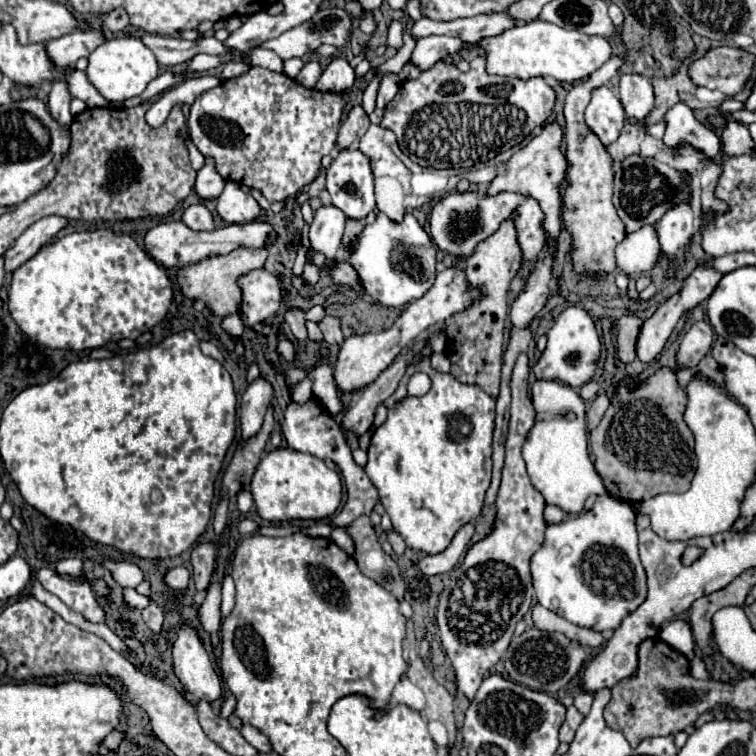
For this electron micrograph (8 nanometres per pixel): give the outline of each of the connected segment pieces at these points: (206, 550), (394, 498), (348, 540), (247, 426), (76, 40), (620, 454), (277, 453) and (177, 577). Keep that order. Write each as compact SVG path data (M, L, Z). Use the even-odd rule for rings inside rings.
M199 544L191 552L191 564L193 564L193 582L195 590L203 592L209 588L213 564L215 564L215 548L213 544Z
M421 358L407 368L399 388L384 405L388 411L387 419L373 432L371 446L367 450L369 460L365 472L373 486L379 490L381 504L393 522L393 530L405 540L407 548L425 554L439 554L451 544L461 526L475 522L483 514L485 492L491 484L493 468L491 442L495 430L495 400L487 396L479 386L461 384L451 374L433 370L429 366L429 358ZM415 372L425 372L431 378L431 390L419 398L407 396L407 382Z
M333 530L333 532L331 532L331 540L333 540L339 548L343 548L349 556L353 556L353 552L355 552L355 542L353 542L353 538L349 536L347 530Z
M257 376L253 382L249 382L245 394L241 396L241 440L249 440L259 432L273 394L275 388L265 376Z
M77 30L73 34L55 38L47 42L47 56L57 68L69 68L73 66L79 58L89 56L99 44L103 42L101 32L97 30Z
M669 368L657 370L637 390L631 390L625 382L619 384L601 424L589 434L595 468L611 496L641 502L663 492L685 492L689 488L697 462L693 434L683 422L685 404L685 392L679 390L675 372Z
M277 448L259 462L251 480L251 494L257 514L271 524L281 524L291 520L321 520L333 516L341 504L343 486L339 474L321 458L289 448Z
M185 566L169 568L169 570L165 572L165 576L163 576L165 588L173 592L187 592L189 580L191 580L191 572L189 572Z

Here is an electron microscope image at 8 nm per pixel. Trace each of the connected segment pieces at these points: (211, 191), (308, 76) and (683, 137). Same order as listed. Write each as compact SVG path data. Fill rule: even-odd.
M211 160L197 172L197 182L195 182L195 192L201 200L217 200L219 194L225 188L225 180L215 172Z
M311 60L311 62L307 62L307 64L303 66L303 70L297 74L295 80L297 80L299 84L307 86L307 88L315 88L315 84L317 84L321 72L323 72L321 64L319 64L317 60Z
M677 104L665 114L665 136L663 142L669 148L679 148L679 146L695 146L697 150L705 152L709 158L717 156L721 150L721 142L713 128L701 124L695 120L691 108L685 104Z

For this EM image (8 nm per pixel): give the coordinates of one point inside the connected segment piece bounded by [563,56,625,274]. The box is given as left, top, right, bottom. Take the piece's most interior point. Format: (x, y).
(589, 214)

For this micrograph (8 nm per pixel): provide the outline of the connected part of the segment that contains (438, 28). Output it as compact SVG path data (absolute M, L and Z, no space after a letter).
M495 14L495 16L473 16L463 20L451 20L451 22L435 22L429 18L423 18L415 22L413 36L423 38L431 34L445 34L453 38L461 38L465 44L477 44L483 38L491 38L501 34L507 28L515 26L515 18L509 14Z

